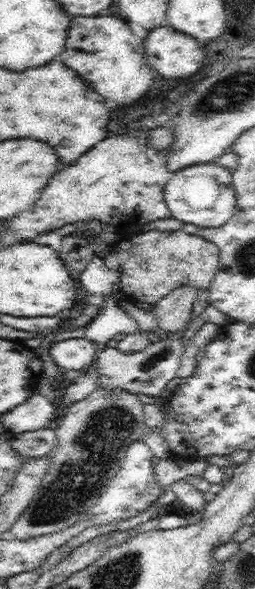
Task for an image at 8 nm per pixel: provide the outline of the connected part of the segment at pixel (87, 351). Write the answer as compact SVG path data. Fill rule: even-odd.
M85 334L83 337L53 340L49 344L49 356L62 369L87 371L100 347Z

